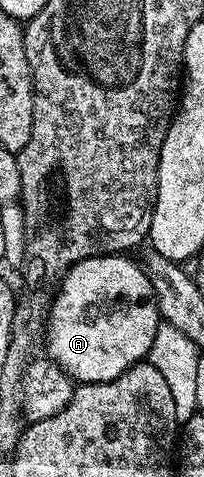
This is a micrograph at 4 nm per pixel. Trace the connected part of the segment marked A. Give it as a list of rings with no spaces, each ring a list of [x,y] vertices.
[[[126,253],[99,254],[69,267],[45,314],[45,354],[76,383],[108,382],[148,357],[160,324],[159,305],[146,269]]]

